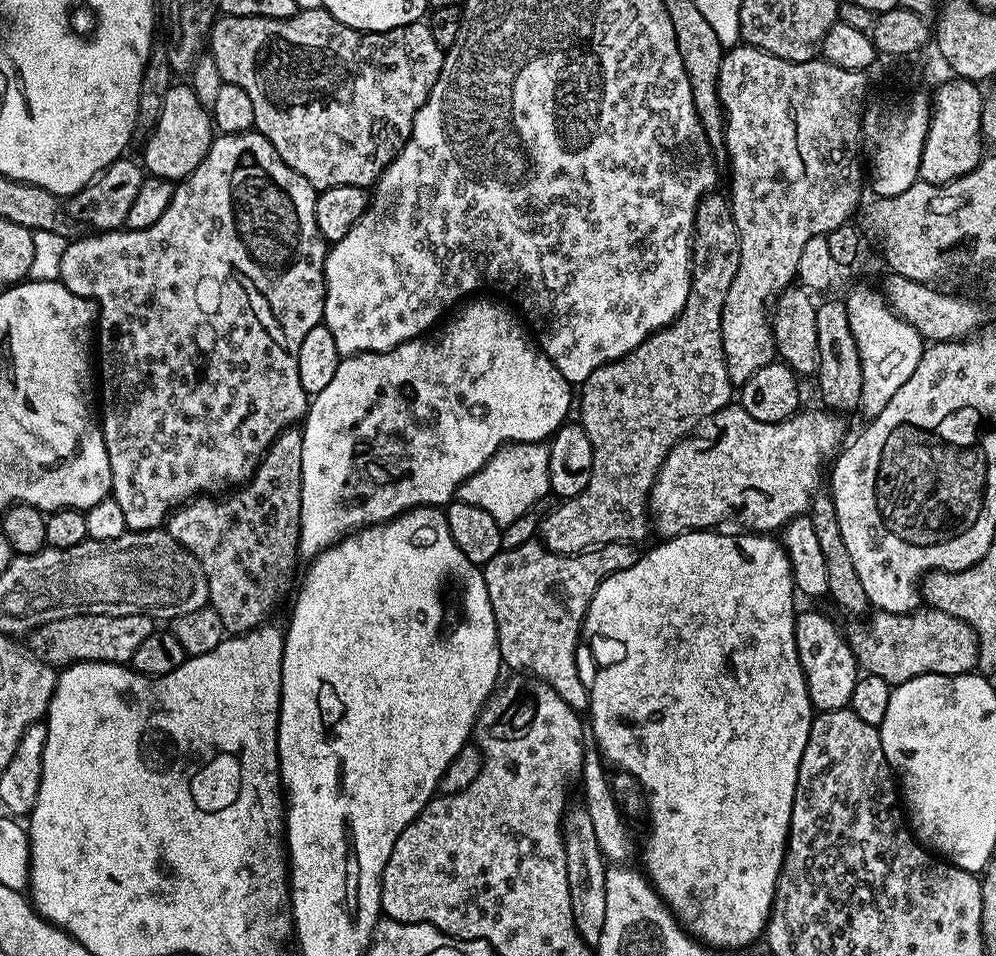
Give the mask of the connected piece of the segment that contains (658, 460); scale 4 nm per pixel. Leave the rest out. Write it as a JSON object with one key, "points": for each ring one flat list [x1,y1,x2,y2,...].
{"points":[[713,190,707,196,703,196,696,208,696,231,692,233,692,289,686,298,686,306,682,314,673,324,668,324,653,336,643,340,630,354,612,364,604,364,590,378,586,378,578,392,578,423,586,430,590,438,590,446,594,450,594,466,590,470,590,482,586,482,586,490,577,496,569,496,560,505,553,507,548,515,540,521,539,539,544,547,552,552,561,554,575,554,589,551,602,544,630,544,635,545,636,540,644,540,650,536,650,513,648,510,648,496,652,493,652,487,656,481,656,475,660,472,662,462,670,454,670,450,678,441,686,436,691,436,716,412,721,412,729,407,734,400,734,386,730,382,728,373,728,357,724,355,722,346,722,306,726,302,726,290,730,290,730,282,734,282,734,274,738,274,738,262,740,261,740,231,734,222,732,206,727,195,719,196,719,191]]}

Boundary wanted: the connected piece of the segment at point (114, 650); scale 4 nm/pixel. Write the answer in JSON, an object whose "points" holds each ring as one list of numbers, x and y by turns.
{"points":[[86,614,58,618,54,622,46,622,41,628,31,633,31,647,44,648,42,659,45,664,51,664,57,670,63,670,69,664,82,662,106,662,107,664,127,665,134,658,134,650,154,630,151,616,126,614,111,616,110,614]]}

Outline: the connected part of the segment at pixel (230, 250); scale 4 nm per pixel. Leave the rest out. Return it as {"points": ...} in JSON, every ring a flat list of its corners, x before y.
{"points":[[261,132,220,134,213,139,206,158,202,158,197,168,176,184,166,214,162,214,154,226,146,226,146,230,129,228,88,234,92,236,65,243,59,281,74,294,87,296,98,309,98,404,102,409,106,454,110,458,110,496,118,502,126,517,127,531,141,532,161,527,172,509,180,507,182,502,201,494,220,494,244,484,260,465,268,447,307,416,310,397,306,390,300,389,298,350,302,338,306,338,306,334,310,334,310,330,314,330,324,318,324,260,329,249,318,230,317,195,317,189,312,188,306,178,282,162,274,146,270,146]]}

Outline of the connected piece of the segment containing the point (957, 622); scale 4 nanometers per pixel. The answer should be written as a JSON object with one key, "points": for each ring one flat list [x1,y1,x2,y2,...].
{"points":[[931,606,914,612,882,612,877,611,876,616,867,617,868,624,847,633,848,645,856,656,857,665,867,675,882,678,890,685,910,682,910,678,918,678,922,674,946,674,947,676,960,676,964,672,973,671,980,658,980,647,976,631,966,622,956,616,946,614,942,610]]}

